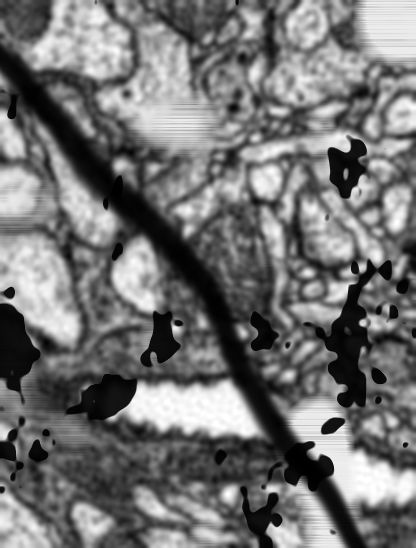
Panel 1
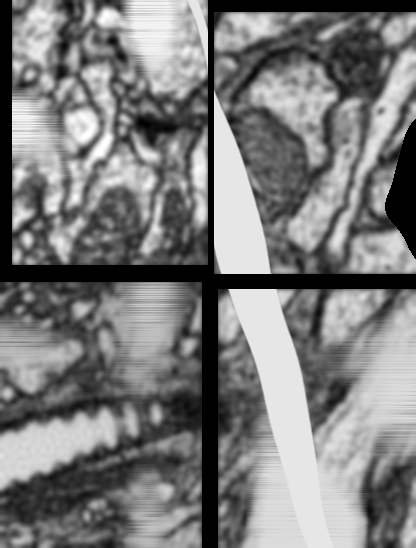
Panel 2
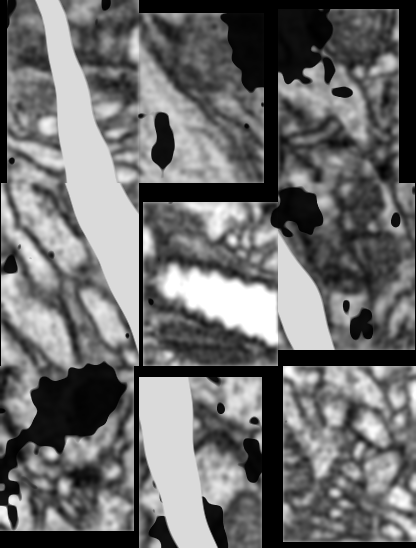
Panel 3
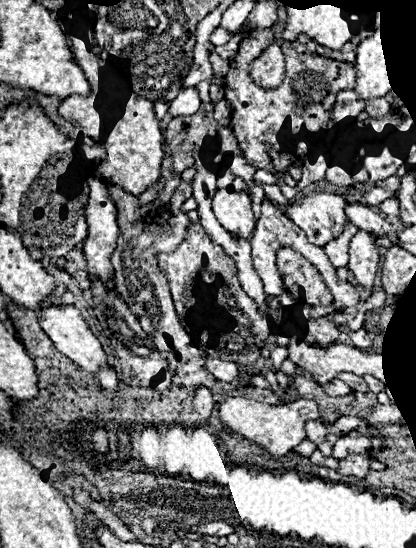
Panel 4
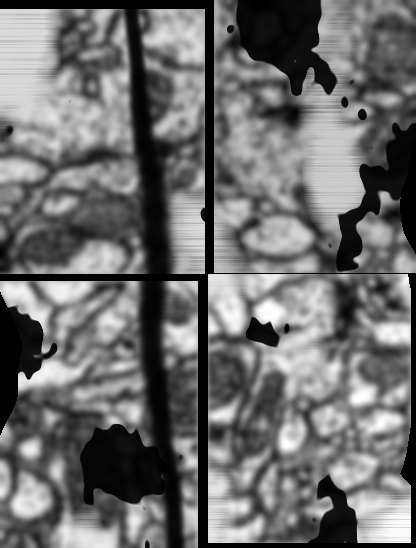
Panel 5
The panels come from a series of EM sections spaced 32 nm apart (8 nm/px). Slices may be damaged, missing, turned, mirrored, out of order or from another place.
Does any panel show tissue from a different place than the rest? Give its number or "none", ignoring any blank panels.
5

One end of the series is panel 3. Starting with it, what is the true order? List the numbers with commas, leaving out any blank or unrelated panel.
3, 2, 4, 1

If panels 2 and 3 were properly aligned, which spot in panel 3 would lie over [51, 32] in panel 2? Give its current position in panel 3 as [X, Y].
[21, 415]

